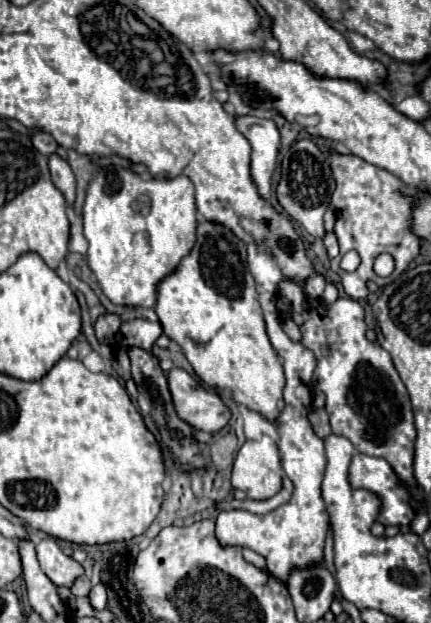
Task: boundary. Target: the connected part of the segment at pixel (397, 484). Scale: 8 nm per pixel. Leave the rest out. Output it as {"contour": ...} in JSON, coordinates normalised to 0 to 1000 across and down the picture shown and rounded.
{"contour":[[[826,727],[821,740],[812,746],[812,762],[807,766],[812,766],[812,775],[826,785],[854,785],[854,788],[877,795],[877,801],[886,807],[886,814],[882,814],[886,820],[877,827],[877,839],[886,839],[886,843],[947,843],[961,833],[951,791],[942,788],[942,782],[933,778],[933,772],[923,769],[923,762],[914,759],[914,753],[905,750],[905,743],[896,737]]]}

